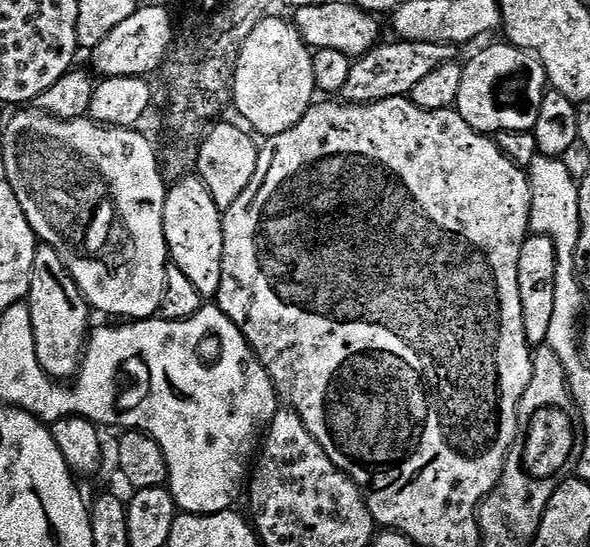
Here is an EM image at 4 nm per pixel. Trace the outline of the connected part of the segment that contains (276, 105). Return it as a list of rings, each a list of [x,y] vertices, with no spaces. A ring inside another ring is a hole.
[[[262,19],[241,46],[231,86],[233,108],[239,111],[238,119],[252,133],[263,135],[263,138],[280,136],[285,130],[297,126],[313,104],[313,84],[303,64],[305,45],[288,21],[286,24],[283,20],[271,19]]]

